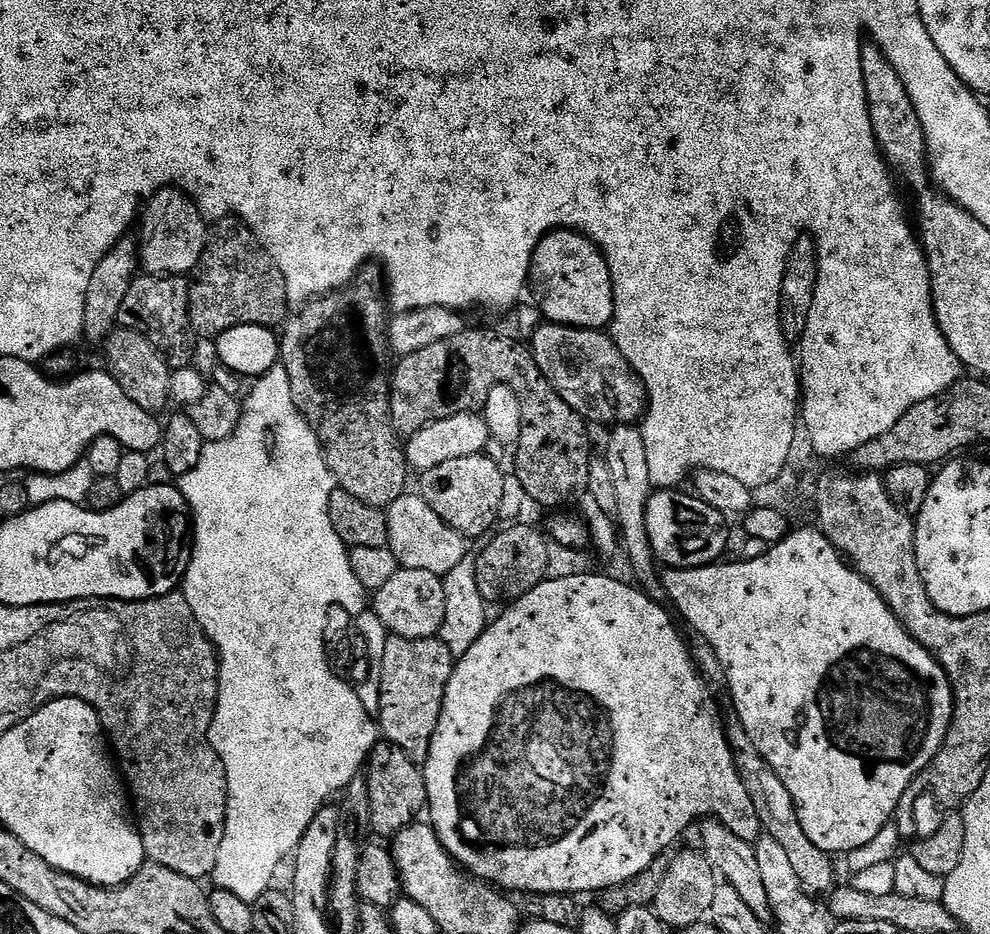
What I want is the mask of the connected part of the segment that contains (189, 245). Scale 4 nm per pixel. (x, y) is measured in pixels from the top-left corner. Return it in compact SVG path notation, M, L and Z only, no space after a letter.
M175 186L163 188L148 199L138 220L139 228L138 264L149 276L187 277L198 266L210 231L196 203Z

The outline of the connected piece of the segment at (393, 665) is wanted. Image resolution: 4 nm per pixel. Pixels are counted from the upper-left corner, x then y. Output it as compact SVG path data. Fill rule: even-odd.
M389 635L382 659L378 728L383 739L399 746L414 763L423 765L430 754L434 730L442 714L442 702L454 659L439 638L411 640Z

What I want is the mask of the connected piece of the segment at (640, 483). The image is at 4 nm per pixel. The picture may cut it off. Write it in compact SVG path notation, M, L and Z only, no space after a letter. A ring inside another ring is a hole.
M617 424L611 429L612 437L608 440L606 461L610 477L614 480L618 510L614 517L618 525L619 539L622 541L622 552L628 555L628 564L636 575L635 583L649 596L656 598L662 592L662 580L658 575L658 561L650 546L646 530L646 506L650 502L654 487L651 478L654 475L654 464L648 461L648 444L646 436L639 427L631 424ZM657 568L657 572L656 572Z

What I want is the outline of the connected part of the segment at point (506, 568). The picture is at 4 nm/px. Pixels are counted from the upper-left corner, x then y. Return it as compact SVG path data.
M524 522L505 528L508 528L505 532L497 531L487 541L489 544L481 551L479 550L477 555L479 593L492 606L500 603L503 605L505 602L522 598L522 594L534 590L534 586L538 586L549 575L548 548L550 549L550 544L545 533L541 529L539 532L536 528L527 528Z

